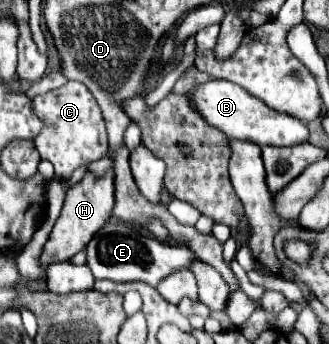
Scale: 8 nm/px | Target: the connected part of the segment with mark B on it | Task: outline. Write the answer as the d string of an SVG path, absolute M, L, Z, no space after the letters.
M210 79L206 83L200 83L196 89L192 89L188 97L194 111L198 111L202 119L206 119L206 123L222 131L228 139L244 139L244 141L258 143L260 147L262 145L278 145L278 147L296 145L308 139L308 129L302 121L266 107L260 99L246 93L236 83L230 83L224 79Z

